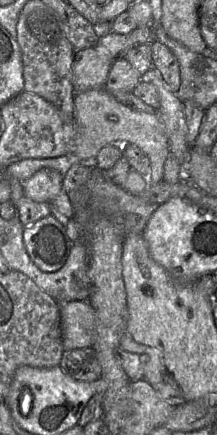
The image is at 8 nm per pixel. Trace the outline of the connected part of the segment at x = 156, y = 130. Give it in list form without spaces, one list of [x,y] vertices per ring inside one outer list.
[[[105,88],[75,93],[76,139],[73,158],[78,161],[94,160],[99,151],[109,144],[133,144],[147,154],[151,163],[149,177],[131,169],[122,186],[132,195],[140,195],[149,184],[163,181],[164,165],[171,154],[170,142],[165,125],[157,113],[134,111],[120,103]]]

